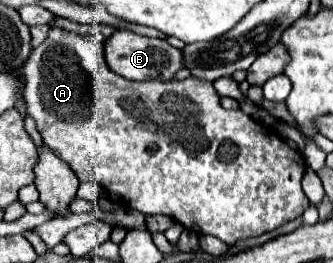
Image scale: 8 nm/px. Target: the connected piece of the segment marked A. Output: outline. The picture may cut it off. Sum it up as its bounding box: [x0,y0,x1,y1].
[24,28,310,246]

